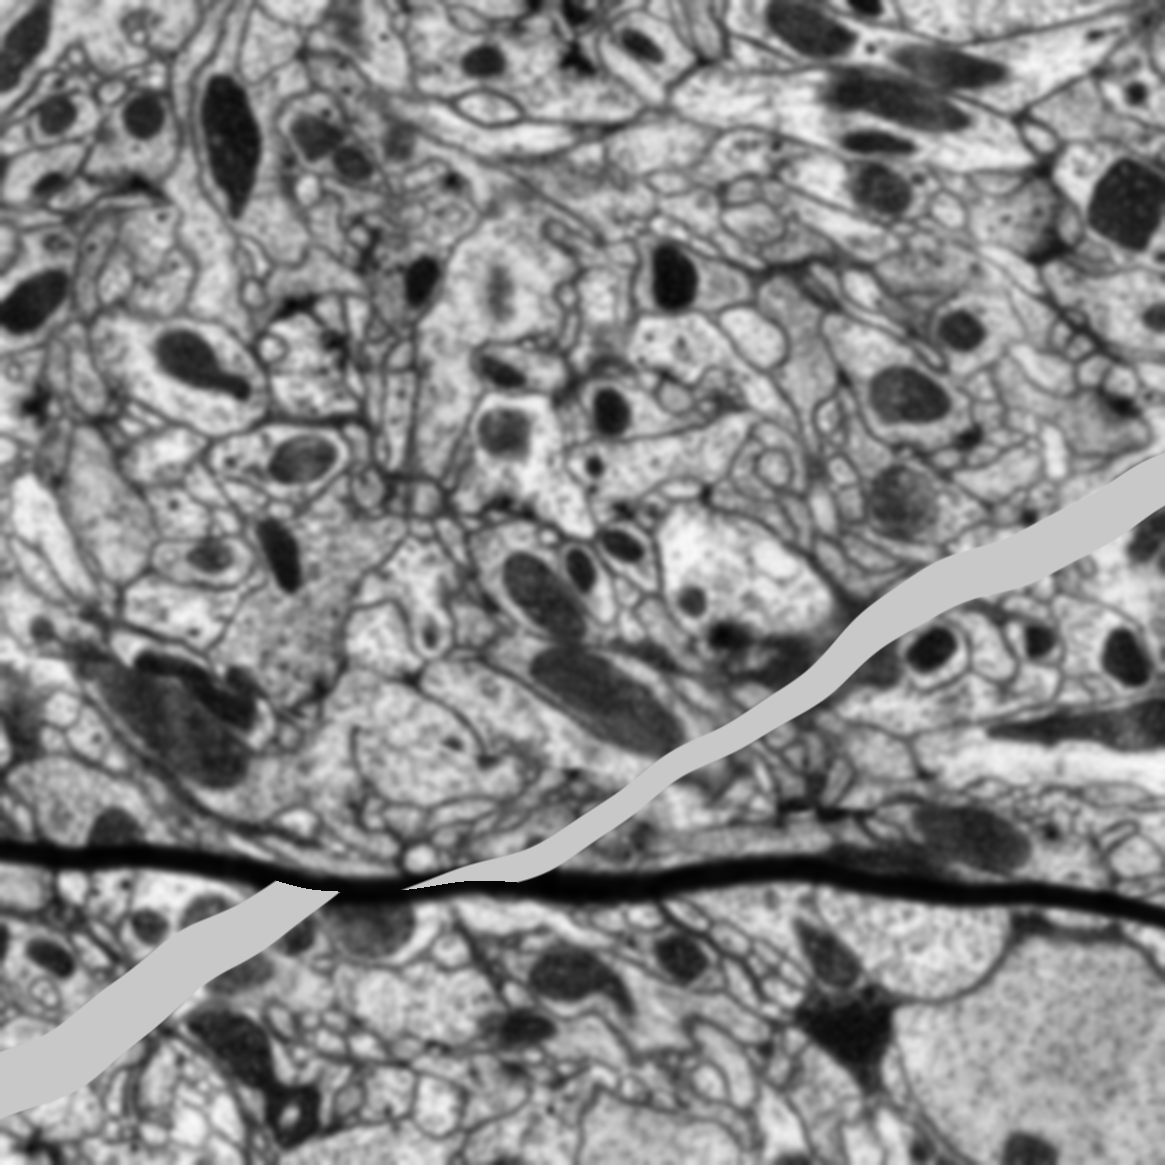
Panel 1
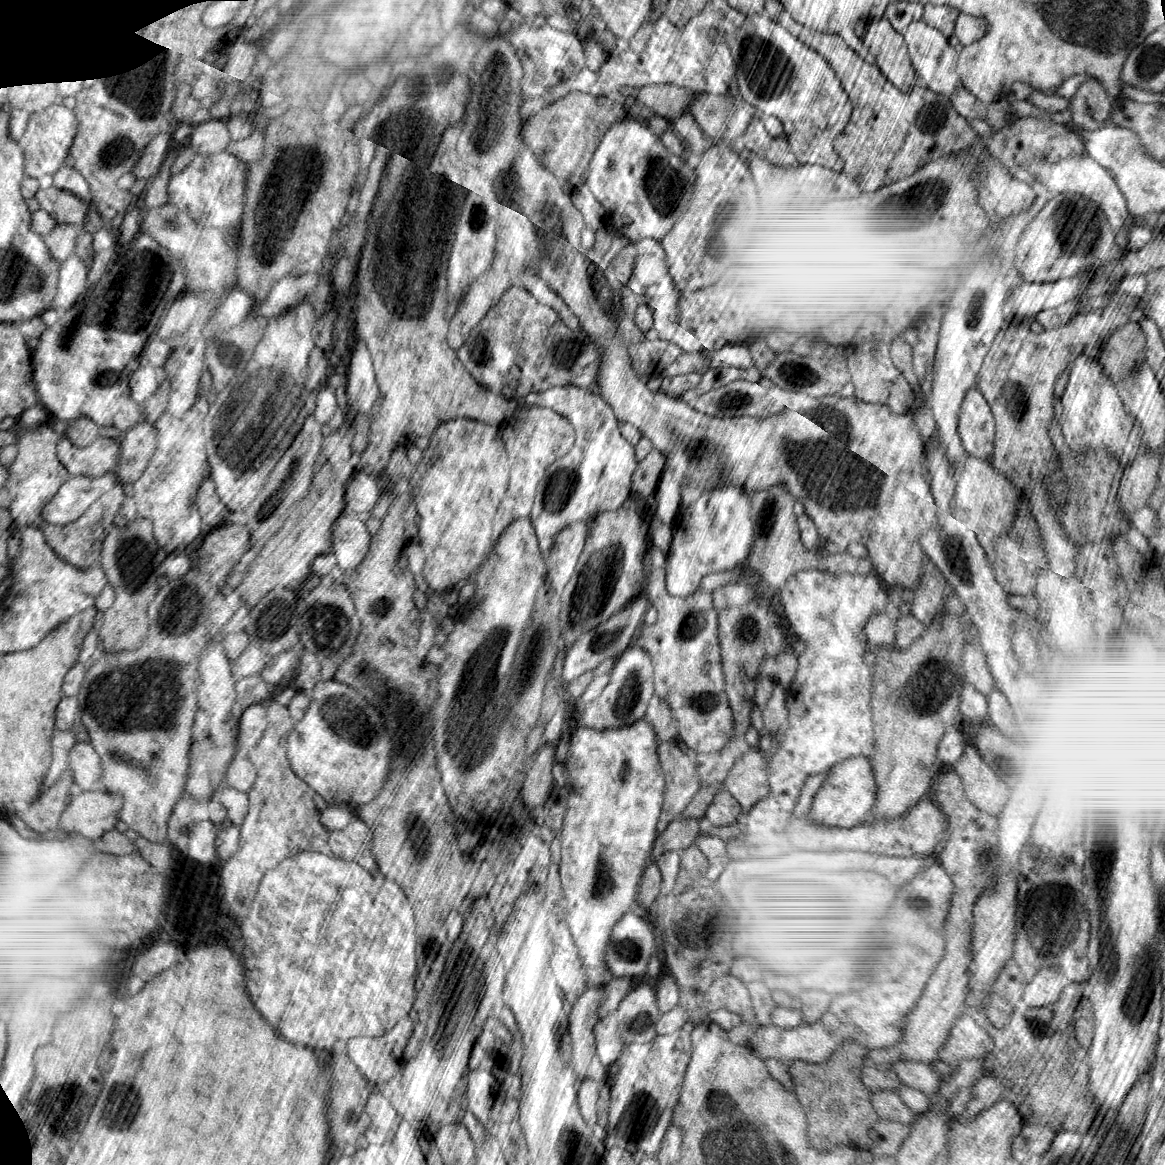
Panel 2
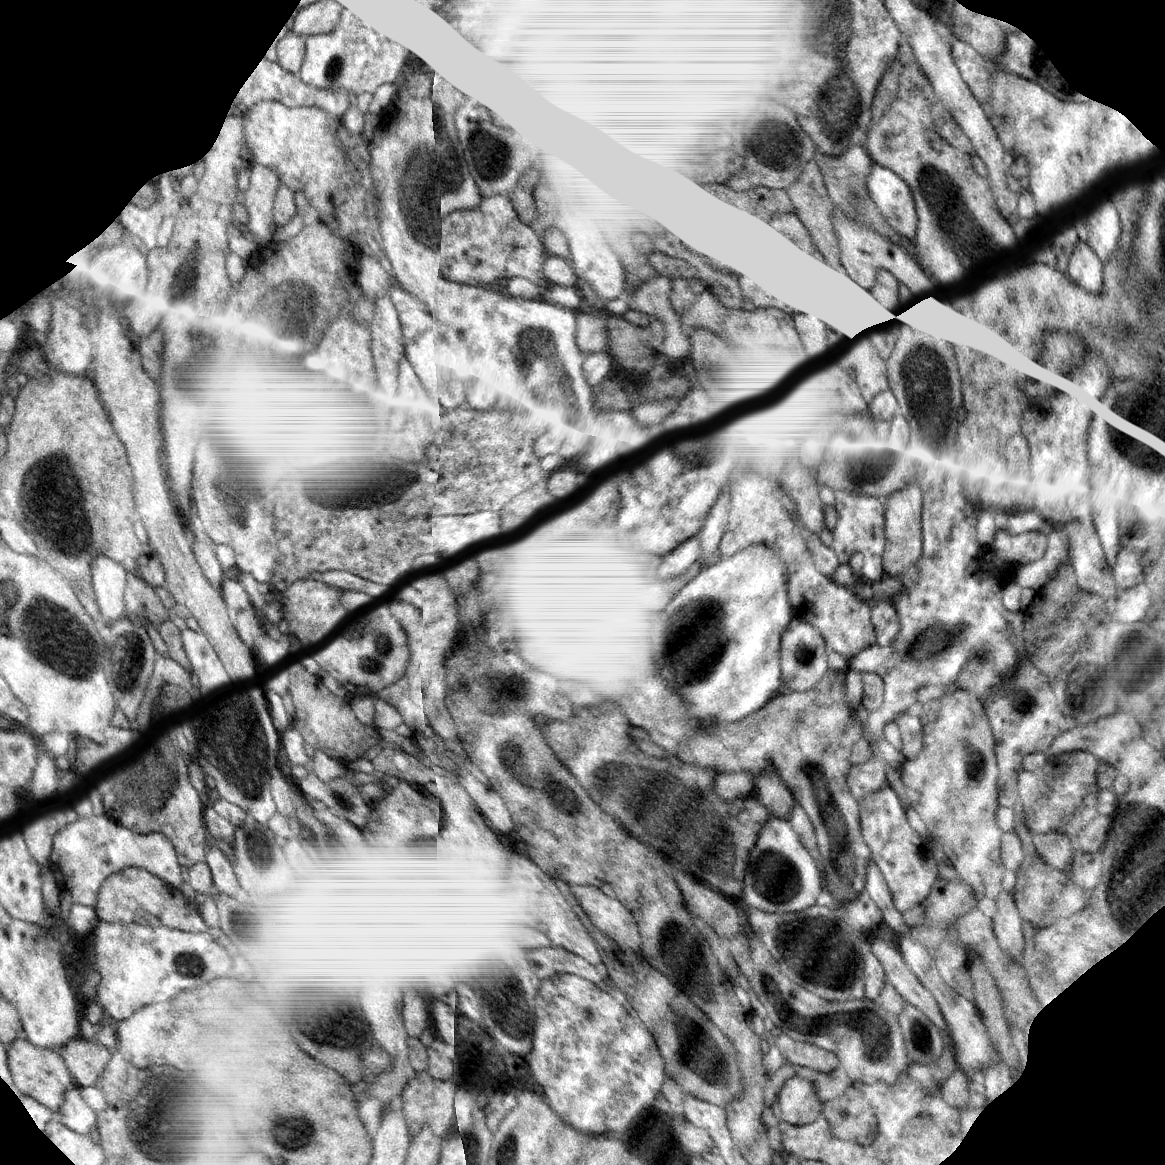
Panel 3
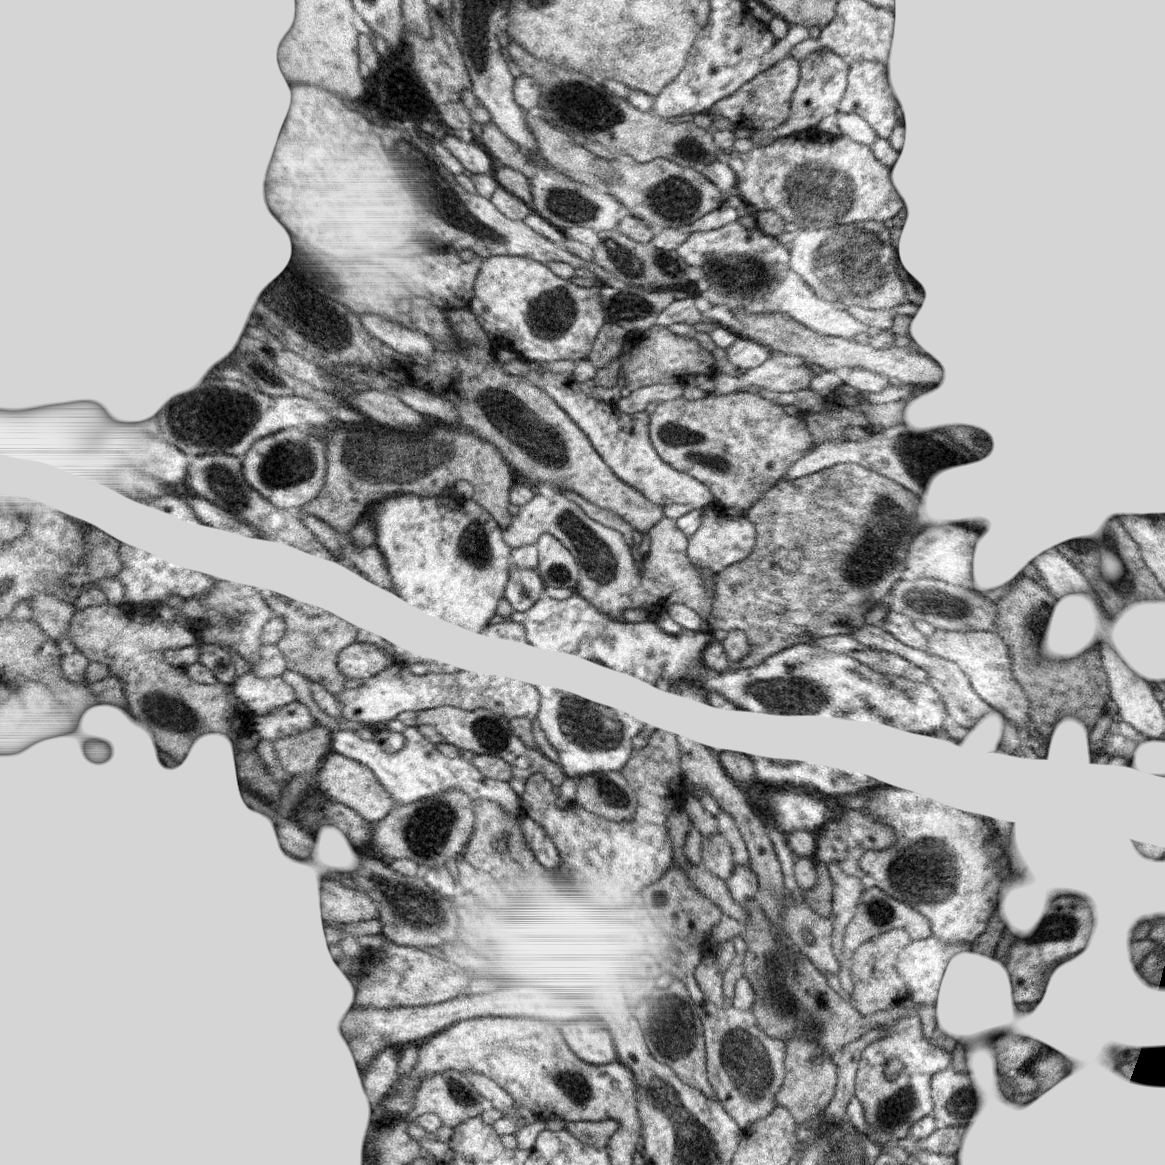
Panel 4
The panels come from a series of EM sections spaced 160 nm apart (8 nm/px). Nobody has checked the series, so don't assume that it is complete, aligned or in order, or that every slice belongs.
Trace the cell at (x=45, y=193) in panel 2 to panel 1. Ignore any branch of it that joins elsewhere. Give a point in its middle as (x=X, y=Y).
(x=154, y=1088)

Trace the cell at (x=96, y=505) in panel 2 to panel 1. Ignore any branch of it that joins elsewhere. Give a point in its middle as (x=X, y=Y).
(x=491, y=1089)

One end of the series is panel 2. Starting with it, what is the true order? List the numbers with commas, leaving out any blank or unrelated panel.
2, 1, 4, 3

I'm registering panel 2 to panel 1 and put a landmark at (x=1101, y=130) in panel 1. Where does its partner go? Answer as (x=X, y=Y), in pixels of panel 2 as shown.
(x=1163, y=1128)

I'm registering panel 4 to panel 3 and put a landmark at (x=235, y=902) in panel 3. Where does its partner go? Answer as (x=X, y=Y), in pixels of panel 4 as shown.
(x=680, y=151)

